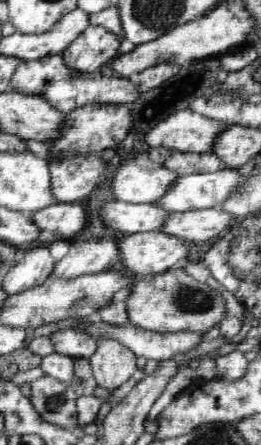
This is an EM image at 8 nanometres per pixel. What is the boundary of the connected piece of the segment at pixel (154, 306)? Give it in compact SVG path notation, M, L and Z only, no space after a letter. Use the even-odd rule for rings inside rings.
M171 268L165 272L138 278L128 291L125 304L132 326L160 333L176 333L181 330L207 332L221 324L227 314L225 298L214 289L186 274L186 270Z

